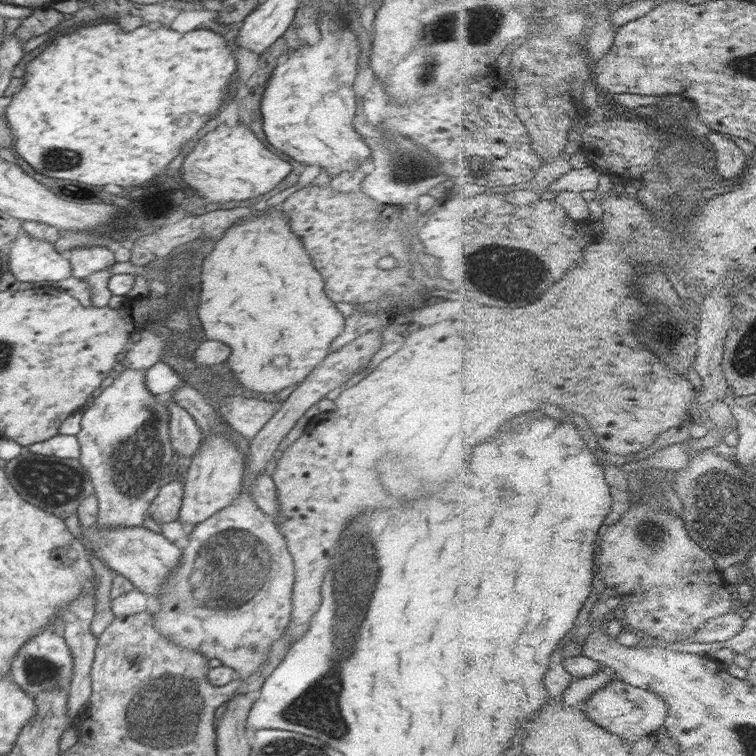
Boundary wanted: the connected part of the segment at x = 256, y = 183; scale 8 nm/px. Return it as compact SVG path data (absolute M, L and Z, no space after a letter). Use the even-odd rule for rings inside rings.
M238 123L234 128L220 124L206 133L184 158L179 176L189 190L194 189L203 198L204 204L220 204L266 196L268 192L274 192L276 186L280 186L291 170L288 161L266 149L250 129Z

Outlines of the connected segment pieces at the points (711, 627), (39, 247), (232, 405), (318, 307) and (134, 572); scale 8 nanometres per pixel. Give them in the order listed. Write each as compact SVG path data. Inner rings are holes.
M732 612L713 618L706 626L690 636L690 641L699 643L727 642L738 636L746 626L746 619Z
M22 231L19 246L9 252L9 270L20 282L53 282L72 273L67 255L60 254L53 243L40 241Z
M232 396L220 406L220 415L235 432L252 442L267 420L280 408L281 404L276 402Z
M279 207L274 208L266 210L265 214L253 214L249 218L243 218L240 224L226 232L226 236L214 246L208 258L204 258L200 280L202 292L197 309L198 320L203 324L207 340L217 340L230 346L232 352L225 361L234 378L242 387L260 394L279 393L286 389L286 386L300 384L309 378L331 352L332 342L338 335L343 334L345 325L342 312L324 294L324 280L318 270L312 268L312 260L302 248L300 238L290 232L290 226L282 220L278 212ZM276 356L290 356L292 368L274 368L272 362Z
M97 525L94 528L83 529L84 542L86 540L90 542L97 558L111 568L114 574L125 576L136 588L150 595L159 596L163 584L179 565L182 556L181 549L176 547L172 541L146 527L105 529Z

